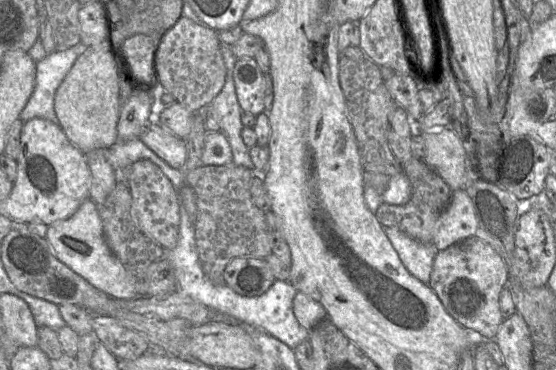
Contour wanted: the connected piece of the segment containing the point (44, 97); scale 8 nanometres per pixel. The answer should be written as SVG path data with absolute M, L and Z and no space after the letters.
M79 43L63 51L55 51L36 62L35 87L20 119L26 122L42 118L58 125L54 108L55 94L77 58L88 48Z

